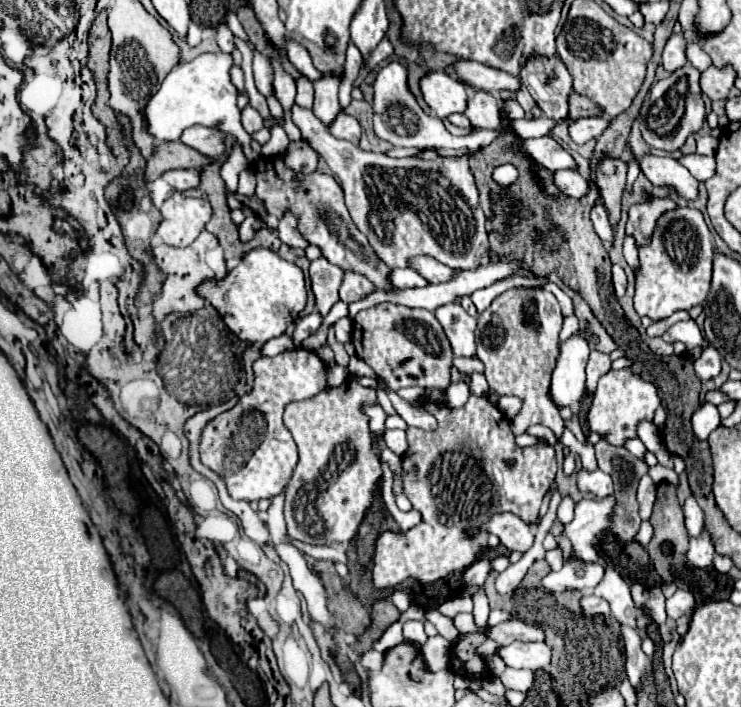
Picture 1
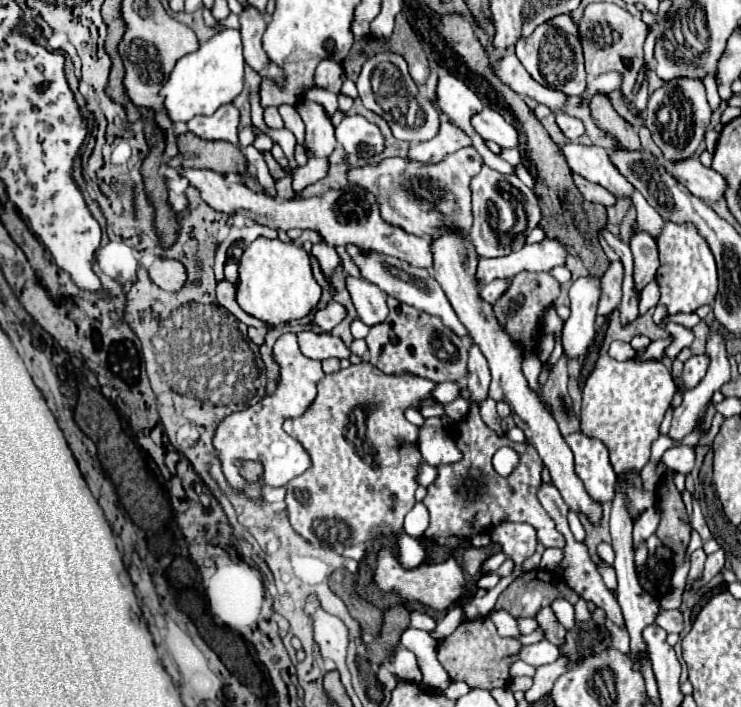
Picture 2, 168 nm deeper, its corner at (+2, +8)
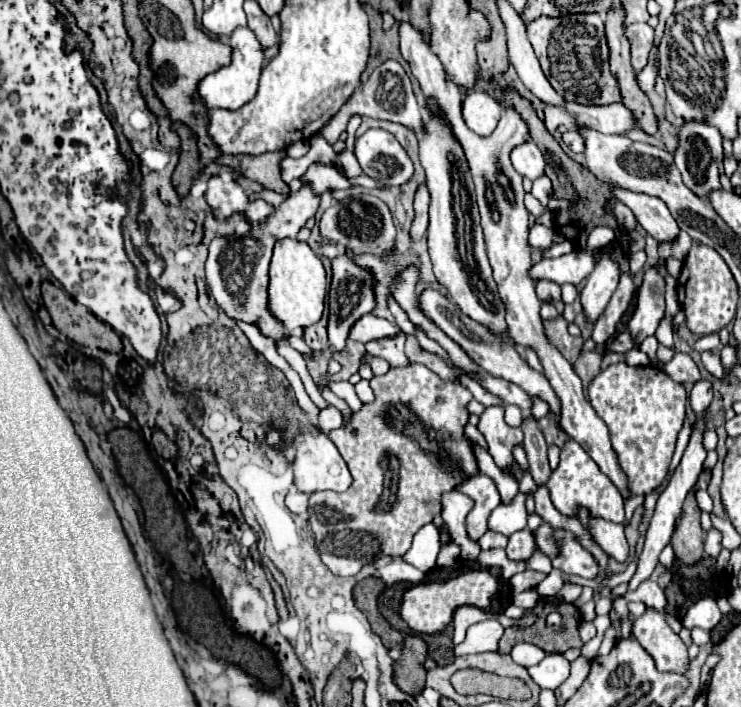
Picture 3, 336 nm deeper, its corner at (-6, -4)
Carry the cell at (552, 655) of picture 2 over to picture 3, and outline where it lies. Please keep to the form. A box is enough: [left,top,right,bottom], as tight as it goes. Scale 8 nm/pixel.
[528,654,570,690]

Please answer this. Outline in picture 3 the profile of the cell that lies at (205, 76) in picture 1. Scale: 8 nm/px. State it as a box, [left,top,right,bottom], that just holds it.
[198,26,264,112]

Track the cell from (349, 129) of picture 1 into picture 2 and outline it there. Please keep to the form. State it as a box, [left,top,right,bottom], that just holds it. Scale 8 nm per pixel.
[336,116,384,154]

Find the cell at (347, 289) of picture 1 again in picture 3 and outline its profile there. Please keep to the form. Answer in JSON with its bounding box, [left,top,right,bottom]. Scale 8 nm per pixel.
[366,336,408,368]

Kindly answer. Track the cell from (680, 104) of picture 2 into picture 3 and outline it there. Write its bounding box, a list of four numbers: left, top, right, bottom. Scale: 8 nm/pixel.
[674,120,722,200]

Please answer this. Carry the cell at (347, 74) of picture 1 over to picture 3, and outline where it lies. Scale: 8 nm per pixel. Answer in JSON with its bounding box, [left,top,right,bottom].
[336,148,362,176]

